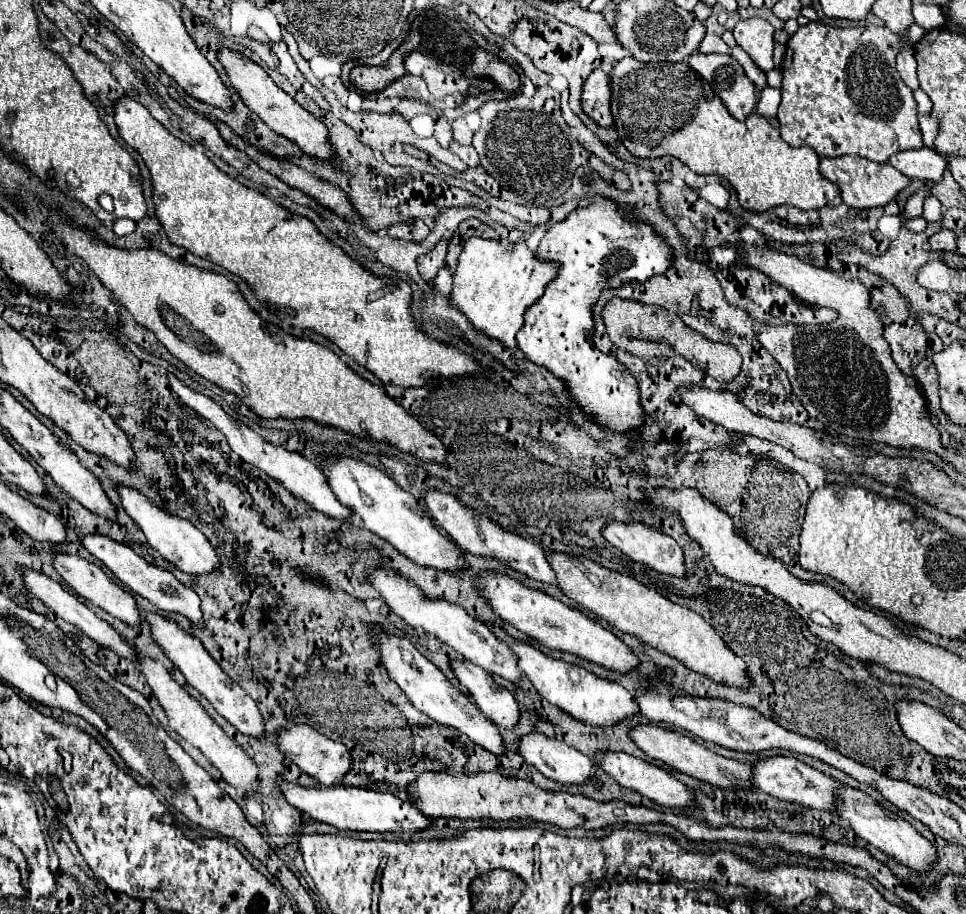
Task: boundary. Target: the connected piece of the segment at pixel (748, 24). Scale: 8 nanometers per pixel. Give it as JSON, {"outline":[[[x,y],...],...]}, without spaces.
{"outline":[[[744,19],[734,27],[736,43],[752,57],[752,61],[762,69],[774,69],[774,27],[764,19]]]}

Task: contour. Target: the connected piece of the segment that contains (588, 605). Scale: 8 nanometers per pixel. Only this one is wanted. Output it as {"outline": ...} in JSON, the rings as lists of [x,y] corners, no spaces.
{"outline":[[[546,551],[546,559],[554,569],[558,587],[564,591],[564,595],[580,603],[584,609],[592,611],[594,615],[602,617],[604,621],[608,621],[618,631],[630,633],[642,639],[644,643],[676,657],[688,669],[704,673],[714,681],[740,685],[740,687],[746,685],[744,661],[740,661],[740,657],[736,657],[724,645],[718,633],[698,613],[690,611],[688,607],[672,603],[670,599],[656,593],[654,589],[648,589],[646,585],[638,583],[634,577],[610,571],[588,557],[582,557],[582,555],[570,557],[566,553]]]}

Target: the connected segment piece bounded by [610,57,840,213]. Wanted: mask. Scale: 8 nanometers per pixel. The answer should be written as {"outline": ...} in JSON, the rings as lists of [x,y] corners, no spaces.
{"outline":[[[624,57],[612,69],[612,113],[620,141],[626,149],[640,159],[672,155],[686,163],[700,175],[726,177],[738,193],[738,201],[744,209],[764,213],[778,205],[794,205],[798,209],[822,209],[840,195],[840,189],[832,185],[820,173],[820,157],[810,147],[790,147],[782,141],[780,131],[768,123],[760,113],[748,115],[746,121],[736,121],[722,99],[700,77],[688,61],[678,63],[642,63],[634,57]]]}

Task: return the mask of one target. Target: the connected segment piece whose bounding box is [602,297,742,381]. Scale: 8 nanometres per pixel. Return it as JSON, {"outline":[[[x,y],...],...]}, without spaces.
{"outline":[[[614,297],[604,305],[602,321],[606,325],[610,339],[616,335],[616,337],[630,337],[630,339],[638,337],[638,339],[664,339],[664,341],[668,341],[678,355],[696,363],[700,369],[704,369],[716,381],[730,381],[740,371],[742,357],[734,345],[716,343],[716,341],[706,339],[704,335],[700,335],[694,329],[690,329],[688,325],[684,325],[684,321],[678,317],[678,313],[672,313],[672,311],[662,309],[658,305],[644,305],[644,303],[634,301],[634,299]]]}

